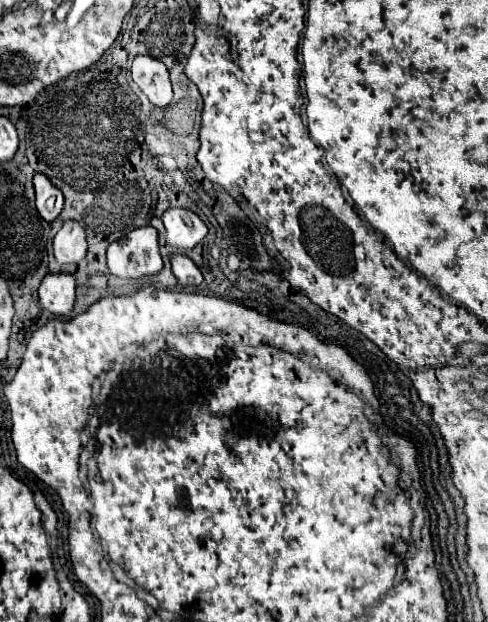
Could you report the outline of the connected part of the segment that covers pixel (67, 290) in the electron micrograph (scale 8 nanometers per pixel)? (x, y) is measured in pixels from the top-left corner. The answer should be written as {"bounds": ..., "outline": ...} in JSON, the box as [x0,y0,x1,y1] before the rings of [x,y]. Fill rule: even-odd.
{"bounds":[39,273,75,315],"outline":[[[47,273],[39,287],[39,303],[55,315],[69,315],[75,303],[75,277],[69,273]]]}

